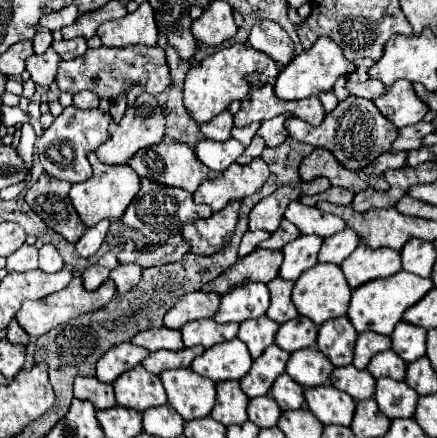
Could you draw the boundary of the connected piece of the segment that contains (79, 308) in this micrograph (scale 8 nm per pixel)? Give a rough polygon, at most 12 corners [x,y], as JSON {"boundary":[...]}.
{"boundary":[[74,276],[64,290],[24,302],[16,320],[38,338],[116,294],[108,278],[88,292]]}

